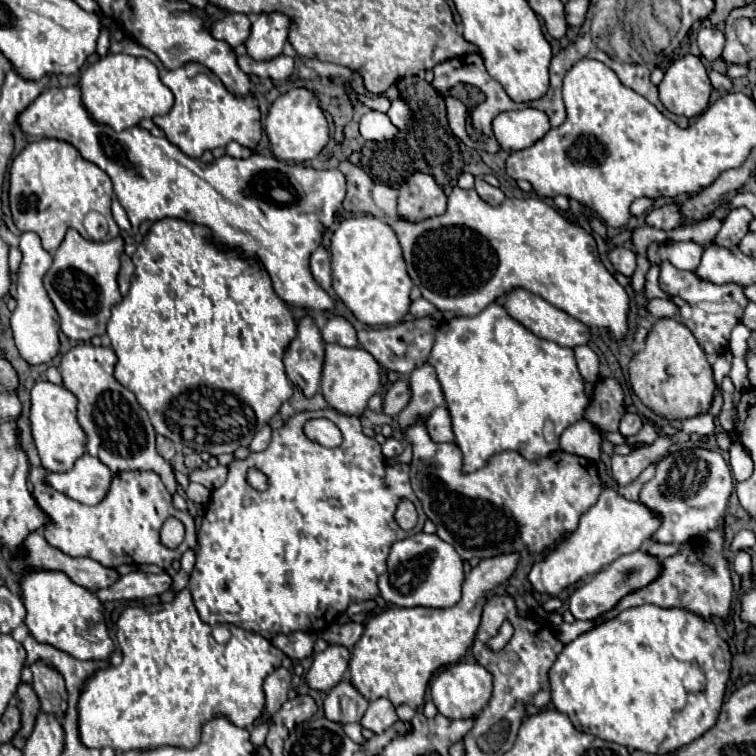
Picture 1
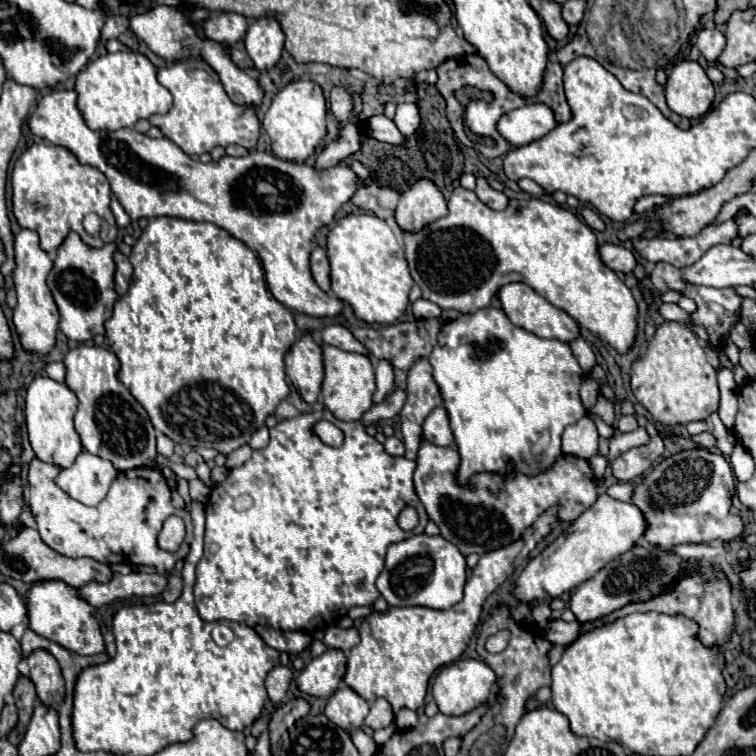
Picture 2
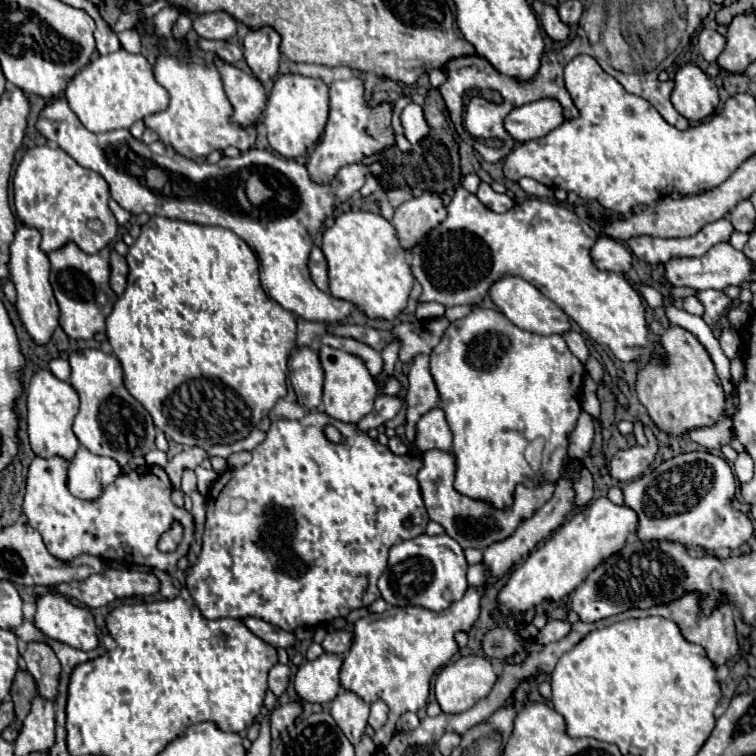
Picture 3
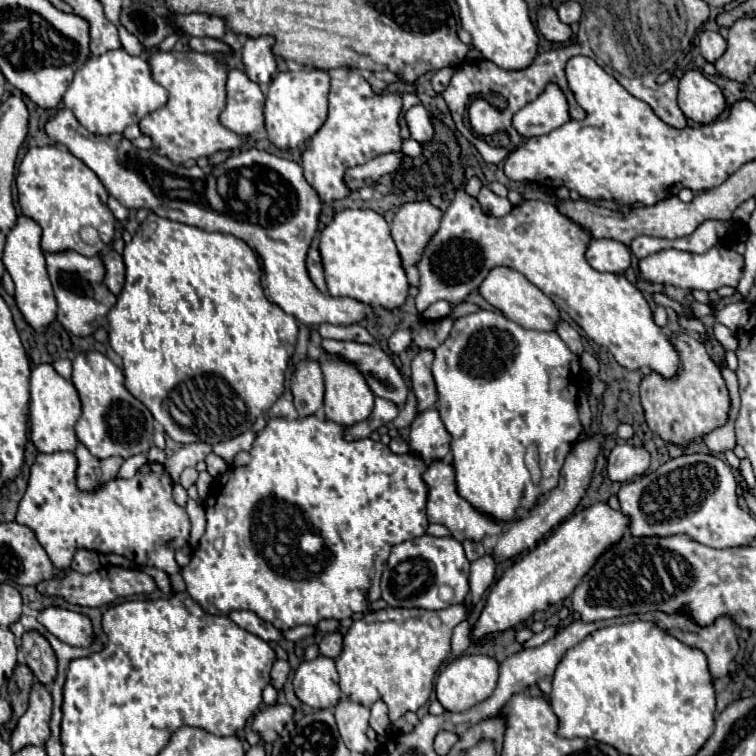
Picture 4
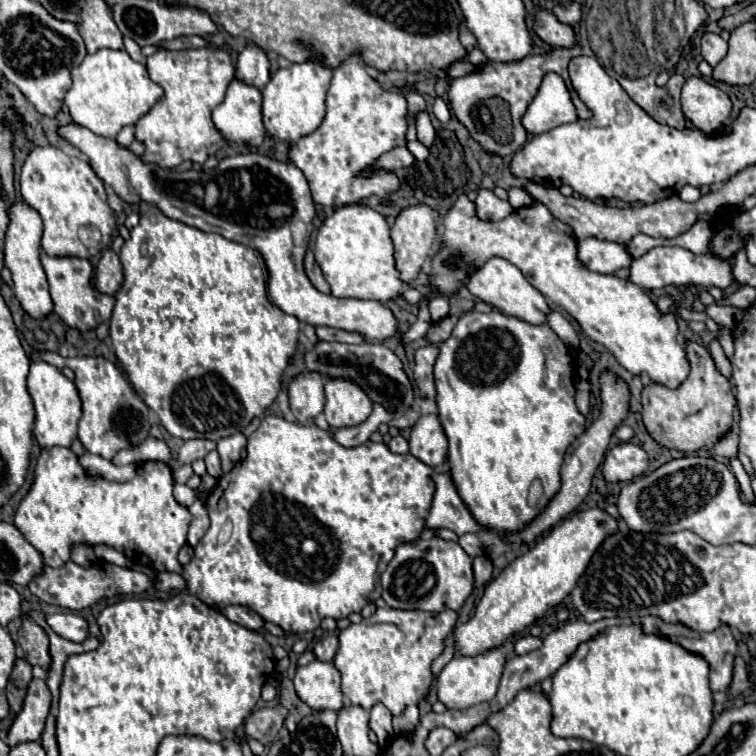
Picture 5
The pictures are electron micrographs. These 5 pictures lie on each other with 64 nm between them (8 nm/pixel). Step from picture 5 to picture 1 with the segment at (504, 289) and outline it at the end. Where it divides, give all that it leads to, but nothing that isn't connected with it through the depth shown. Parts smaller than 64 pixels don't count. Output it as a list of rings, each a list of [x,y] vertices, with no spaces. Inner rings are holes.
[[[514,288],[506,294],[506,302],[504,302],[504,308],[506,312],[518,320],[522,326],[526,326],[530,332],[534,332],[536,336],[544,338],[544,340],[552,340],[560,346],[568,346],[568,348],[574,348],[574,346],[580,346],[580,344],[586,344],[588,338],[590,338],[590,328],[580,324],[580,320],[568,316],[564,310],[548,304],[544,298],[528,292],[526,288]]]

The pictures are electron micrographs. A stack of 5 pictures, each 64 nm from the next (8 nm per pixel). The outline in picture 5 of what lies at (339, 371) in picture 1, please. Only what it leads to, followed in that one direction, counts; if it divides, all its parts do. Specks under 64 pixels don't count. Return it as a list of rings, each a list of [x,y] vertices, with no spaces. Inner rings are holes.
[[[328,380],[324,390],[324,416],[330,428],[358,426],[370,416],[372,402],[364,392],[360,392],[360,388],[356,388],[356,384],[348,384],[346,380]]]

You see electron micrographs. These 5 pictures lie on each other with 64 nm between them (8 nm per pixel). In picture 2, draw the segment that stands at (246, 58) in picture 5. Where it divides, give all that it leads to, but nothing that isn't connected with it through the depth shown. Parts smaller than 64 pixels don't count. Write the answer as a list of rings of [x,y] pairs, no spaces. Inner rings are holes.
[[[262,18],[250,24],[244,36],[244,46],[250,60],[254,62],[254,68],[260,74],[266,74],[282,56],[284,34],[274,18]]]

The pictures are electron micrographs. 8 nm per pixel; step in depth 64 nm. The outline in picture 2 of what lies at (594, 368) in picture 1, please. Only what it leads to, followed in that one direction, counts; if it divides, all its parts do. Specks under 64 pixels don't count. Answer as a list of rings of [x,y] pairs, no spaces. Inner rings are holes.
[[[578,336],[576,340],[570,342],[570,350],[574,352],[574,356],[576,356],[576,360],[580,362],[580,366],[584,368],[584,372],[590,372],[590,368],[596,364],[596,358],[594,358],[592,348],[584,342],[582,336]]]

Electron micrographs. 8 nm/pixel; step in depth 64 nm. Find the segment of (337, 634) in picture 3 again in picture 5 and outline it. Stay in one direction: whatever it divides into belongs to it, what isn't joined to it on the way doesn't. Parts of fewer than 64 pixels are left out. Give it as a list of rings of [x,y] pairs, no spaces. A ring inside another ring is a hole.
[[[336,634],[324,636],[314,644],[314,656],[322,662],[330,662],[336,656],[336,648],[338,648],[338,640]]]

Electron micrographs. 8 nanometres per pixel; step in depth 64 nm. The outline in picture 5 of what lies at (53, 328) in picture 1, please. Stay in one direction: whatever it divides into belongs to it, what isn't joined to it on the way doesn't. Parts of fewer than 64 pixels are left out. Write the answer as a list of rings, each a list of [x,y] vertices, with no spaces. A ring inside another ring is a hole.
[[[14,200],[8,206],[8,218],[10,222],[4,240],[4,264],[12,272],[14,294],[30,316],[46,316],[48,312],[52,312],[52,298],[48,292],[48,280],[44,268],[40,264],[40,238],[42,238],[40,214],[24,200]]]

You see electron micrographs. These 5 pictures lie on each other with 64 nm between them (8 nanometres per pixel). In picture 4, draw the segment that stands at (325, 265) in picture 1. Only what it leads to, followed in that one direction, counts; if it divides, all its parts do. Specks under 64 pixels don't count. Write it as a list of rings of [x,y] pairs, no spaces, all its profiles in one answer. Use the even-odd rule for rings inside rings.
[[[312,246],[308,250],[308,258],[306,258],[306,268],[308,268],[308,274],[310,274],[310,280],[314,282],[314,286],[320,290],[320,292],[328,292],[326,288],[326,282],[324,282],[324,272],[322,272],[322,262],[320,262],[320,254],[318,250]]]

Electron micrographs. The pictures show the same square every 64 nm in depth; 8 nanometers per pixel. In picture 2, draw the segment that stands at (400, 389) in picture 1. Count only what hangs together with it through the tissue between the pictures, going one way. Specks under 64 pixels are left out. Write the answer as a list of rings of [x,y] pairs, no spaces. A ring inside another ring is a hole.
[[[394,390],[390,392],[380,404],[374,404],[364,416],[362,416],[362,424],[364,426],[372,426],[380,420],[388,420],[394,418],[396,414],[400,414],[402,406],[406,402],[406,392],[404,390]]]

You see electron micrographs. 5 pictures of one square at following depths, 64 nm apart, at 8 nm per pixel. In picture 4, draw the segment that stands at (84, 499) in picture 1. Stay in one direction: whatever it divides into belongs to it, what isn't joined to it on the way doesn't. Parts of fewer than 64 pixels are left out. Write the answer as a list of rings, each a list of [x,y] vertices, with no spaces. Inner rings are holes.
[[[80,442],[76,446],[76,458],[78,458],[78,470],[76,470],[78,478],[76,480],[78,480],[78,488],[82,490],[96,488],[94,480],[100,484],[112,480],[124,462],[124,458],[120,456],[106,458],[106,460],[94,460],[94,456]]]

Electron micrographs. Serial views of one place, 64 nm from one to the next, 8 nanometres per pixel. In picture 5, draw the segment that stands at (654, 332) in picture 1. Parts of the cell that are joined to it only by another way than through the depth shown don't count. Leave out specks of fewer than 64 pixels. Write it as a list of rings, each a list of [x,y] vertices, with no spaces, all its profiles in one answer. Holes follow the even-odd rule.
[[[686,342],[686,354],[690,362],[690,374],[676,390],[664,388],[656,382],[642,392],[642,418],[648,434],[668,450],[680,450],[684,454],[696,454],[698,450],[710,450],[736,422],[736,396],[730,382],[716,368],[710,352],[698,342]]]

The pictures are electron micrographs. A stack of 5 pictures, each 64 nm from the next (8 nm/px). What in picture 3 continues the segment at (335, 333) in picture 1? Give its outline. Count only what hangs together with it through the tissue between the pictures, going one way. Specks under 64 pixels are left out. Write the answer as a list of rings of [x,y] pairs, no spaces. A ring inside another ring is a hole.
[[[324,334],[324,336],[322,336],[322,344],[358,356],[358,358],[366,364],[366,368],[368,368],[370,376],[374,378],[374,382],[380,384],[380,374],[382,374],[382,370],[384,370],[384,360],[382,360],[382,356],[380,356],[380,352],[376,352],[374,348],[370,348],[368,344],[362,344],[362,342],[358,342],[358,340],[338,338],[338,336],[332,336],[332,334]]]

